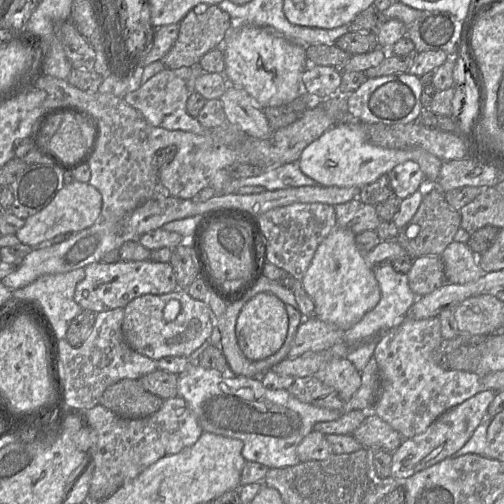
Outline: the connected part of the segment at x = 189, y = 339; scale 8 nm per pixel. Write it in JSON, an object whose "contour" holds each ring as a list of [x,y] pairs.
{"contour":[[[177,289],[162,295],[144,295],[124,307],[122,333],[128,346],[155,361],[167,356],[189,357],[209,340],[215,315],[204,301],[192,298],[186,290]]]}

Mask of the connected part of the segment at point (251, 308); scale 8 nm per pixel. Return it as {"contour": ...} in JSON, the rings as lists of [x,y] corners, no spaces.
{"contour":[[[260,292],[249,299],[237,317],[235,334],[239,348],[250,360],[261,360],[276,353],[286,341],[288,314],[285,304],[269,292]]]}

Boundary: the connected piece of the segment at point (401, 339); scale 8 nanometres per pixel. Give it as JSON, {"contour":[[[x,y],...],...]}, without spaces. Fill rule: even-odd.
{"contour":[[[437,317],[405,320],[376,339],[373,358],[379,369],[379,395],[370,412],[398,431],[403,439],[423,433],[440,415],[484,390],[482,377],[475,372],[445,370],[434,363],[432,353],[442,340],[441,325]]]}

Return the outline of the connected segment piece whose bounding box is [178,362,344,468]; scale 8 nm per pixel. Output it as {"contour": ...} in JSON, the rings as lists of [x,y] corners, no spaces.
{"contour":[[[190,362],[178,375],[178,396],[182,397],[194,412],[203,431],[243,441],[242,455],[246,461],[261,463],[268,468],[294,466],[300,462],[297,446],[313,430],[317,422],[333,421],[343,413],[340,409],[329,409],[304,403],[286,389],[271,389],[263,385],[260,378],[235,375],[224,378],[220,372]]]}

